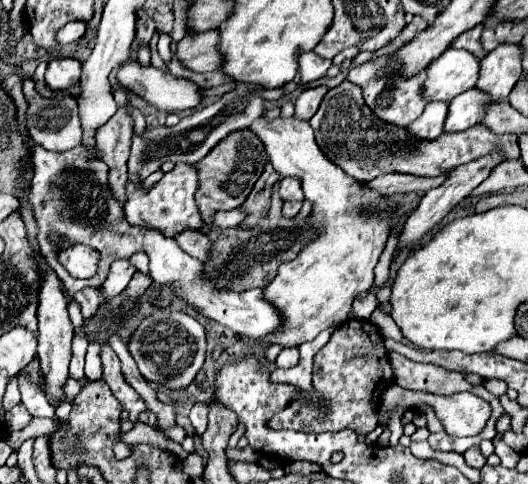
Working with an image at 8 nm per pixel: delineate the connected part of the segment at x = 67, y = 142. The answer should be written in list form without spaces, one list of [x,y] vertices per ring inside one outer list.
[[[28,78],[24,82],[24,94],[30,102],[30,108],[28,108],[28,132],[30,132],[30,138],[40,144],[42,148],[46,150],[54,150],[54,152],[62,152],[62,150],[70,150],[70,148],[76,148],[82,144],[82,124],[78,120],[78,104],[74,98],[66,96],[62,100],[48,100],[48,98],[42,98],[36,90],[34,90],[34,82]]]

